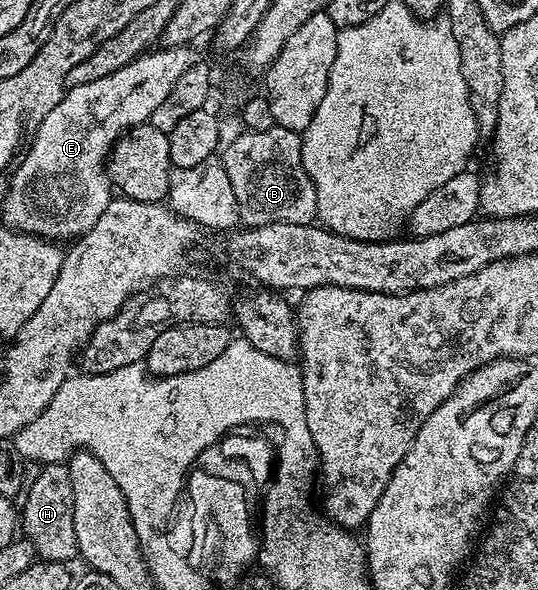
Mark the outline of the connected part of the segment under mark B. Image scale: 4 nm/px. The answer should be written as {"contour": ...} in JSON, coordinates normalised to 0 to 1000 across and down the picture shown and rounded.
{"contour":[[[509,212],[498,224],[457,220],[448,224],[428,242],[418,242],[409,261],[416,292],[424,292],[424,305],[431,312],[431,325],[439,325],[442,366],[452,385],[489,383],[491,380],[565,380],[578,381],[589,371],[587,319],[565,285],[561,269],[561,231],[552,220],[537,220]]]}

